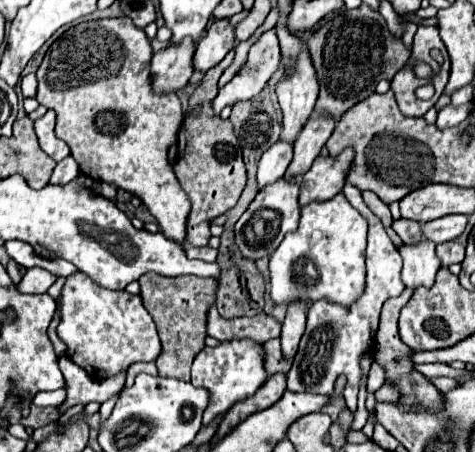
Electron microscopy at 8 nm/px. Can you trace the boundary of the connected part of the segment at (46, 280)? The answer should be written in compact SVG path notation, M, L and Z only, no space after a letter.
M31 267L27 269L27 273L23 275L21 283L17 285L17 289L21 293L47 293L47 289L53 285L55 275L49 273L47 269L41 267Z

